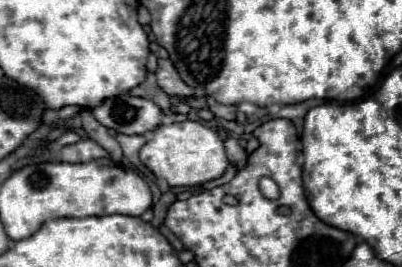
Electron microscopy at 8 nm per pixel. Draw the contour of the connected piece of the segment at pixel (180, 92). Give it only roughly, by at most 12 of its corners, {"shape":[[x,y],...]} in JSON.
{"shape":[[159,60],[157,84],[171,96],[193,96],[171,60]]}

